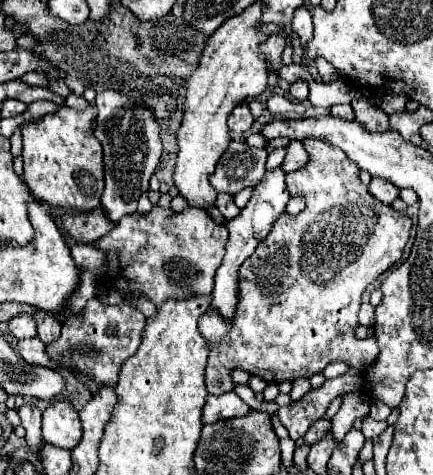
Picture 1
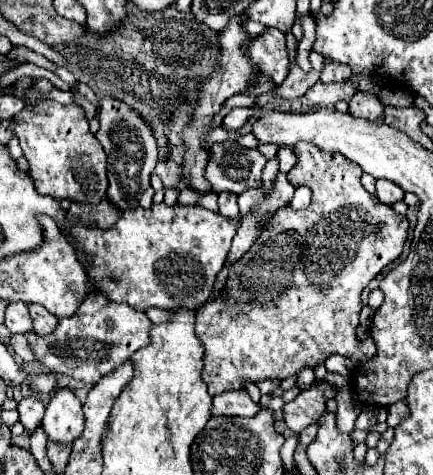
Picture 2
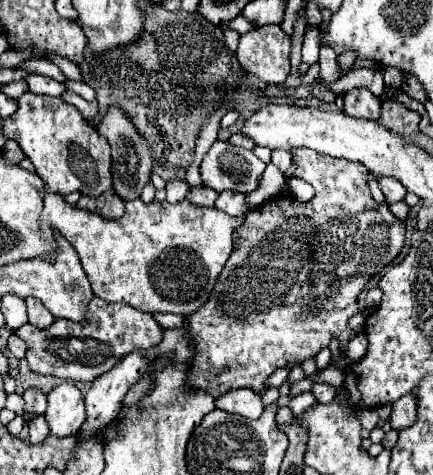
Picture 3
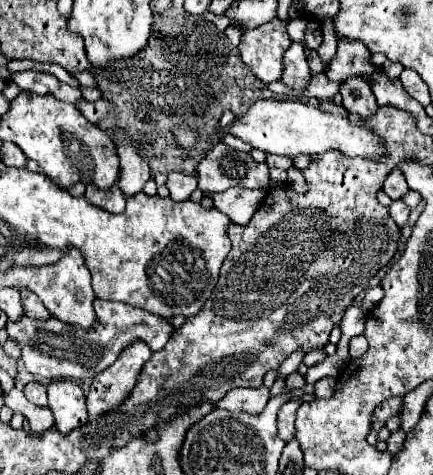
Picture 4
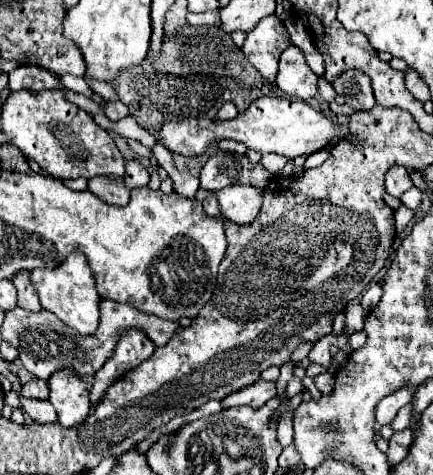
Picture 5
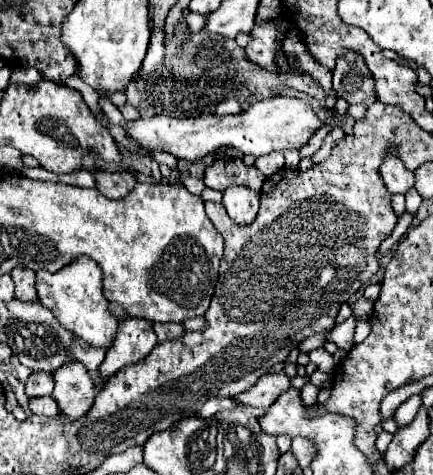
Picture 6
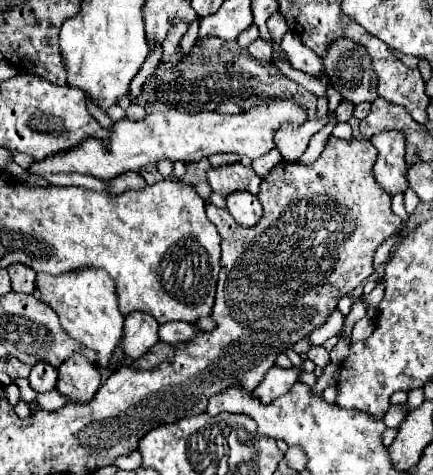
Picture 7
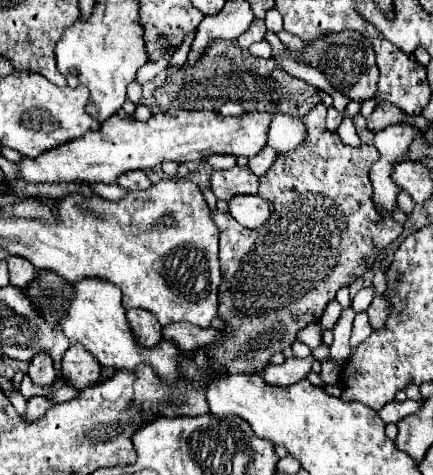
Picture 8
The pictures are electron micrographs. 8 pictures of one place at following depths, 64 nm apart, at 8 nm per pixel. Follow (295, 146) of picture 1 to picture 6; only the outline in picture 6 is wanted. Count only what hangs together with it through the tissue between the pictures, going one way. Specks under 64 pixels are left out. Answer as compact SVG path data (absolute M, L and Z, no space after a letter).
M272 152L272 154L266 154L262 158L256 158L254 166L264 174L264 176L270 176L274 172L278 172L282 166L284 166L284 156L280 152Z

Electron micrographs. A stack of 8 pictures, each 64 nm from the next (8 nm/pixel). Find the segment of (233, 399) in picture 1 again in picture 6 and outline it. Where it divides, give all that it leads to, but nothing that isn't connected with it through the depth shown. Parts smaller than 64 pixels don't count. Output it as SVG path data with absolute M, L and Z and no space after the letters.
M266 372L258 380L258 384L254 388L238 394L236 400L240 400L246 406L268 410L282 392L290 390L290 382L292 382L292 378L288 374L284 374L284 372L278 372L278 374Z

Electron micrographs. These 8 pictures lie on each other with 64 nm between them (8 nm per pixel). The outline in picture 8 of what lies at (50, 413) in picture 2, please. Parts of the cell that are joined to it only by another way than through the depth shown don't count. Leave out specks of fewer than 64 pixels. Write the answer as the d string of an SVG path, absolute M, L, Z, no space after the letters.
M72 344L62 358L62 372L76 390L84 390L98 382L102 368L82 344Z

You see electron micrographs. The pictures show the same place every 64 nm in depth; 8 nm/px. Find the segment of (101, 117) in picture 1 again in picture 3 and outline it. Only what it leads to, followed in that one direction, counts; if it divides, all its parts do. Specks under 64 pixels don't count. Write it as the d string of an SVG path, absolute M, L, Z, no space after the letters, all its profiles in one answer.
M108 108L104 120L98 124L98 132L108 138L108 144L112 148L112 178L114 178L114 192L122 200L134 200L140 196L142 188L150 180L152 170L152 156L146 146L146 142L138 136L132 122L126 118L126 114L118 108Z

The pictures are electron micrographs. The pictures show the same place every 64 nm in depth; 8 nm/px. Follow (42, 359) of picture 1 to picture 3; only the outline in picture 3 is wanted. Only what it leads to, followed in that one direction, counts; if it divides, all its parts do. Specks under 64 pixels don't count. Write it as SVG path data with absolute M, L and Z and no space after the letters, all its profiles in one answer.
M10 336L8 338L8 350L16 356L16 358L24 358L24 352L26 352L26 344L18 338L18 336Z

